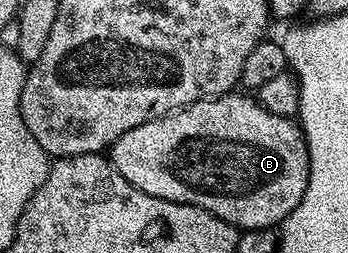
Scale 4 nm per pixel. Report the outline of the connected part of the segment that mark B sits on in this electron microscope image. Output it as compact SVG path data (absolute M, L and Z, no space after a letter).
M231 92L218 98L203 98L181 110L172 110L162 118L148 120L132 132L124 132L120 140L109 147L110 163L140 192L163 198L169 202L183 202L198 206L212 216L238 227L239 231L269 230L281 227L286 217L308 188L308 148L302 127L294 118L276 116L260 105L249 93Z

